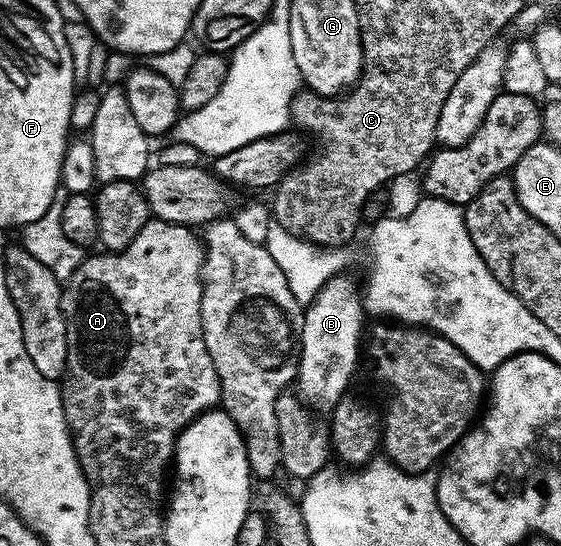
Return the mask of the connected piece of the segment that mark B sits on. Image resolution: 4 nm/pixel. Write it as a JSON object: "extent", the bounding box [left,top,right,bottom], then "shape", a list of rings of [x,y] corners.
{"extent":[296,276,364,411],"shape":[[[346,276],[331,279],[305,307],[300,319],[296,390],[307,403],[314,402],[315,411],[333,411],[334,405],[349,391],[346,389],[350,386],[350,377],[358,366],[358,345],[364,342],[362,318],[359,287],[354,287]]]}

